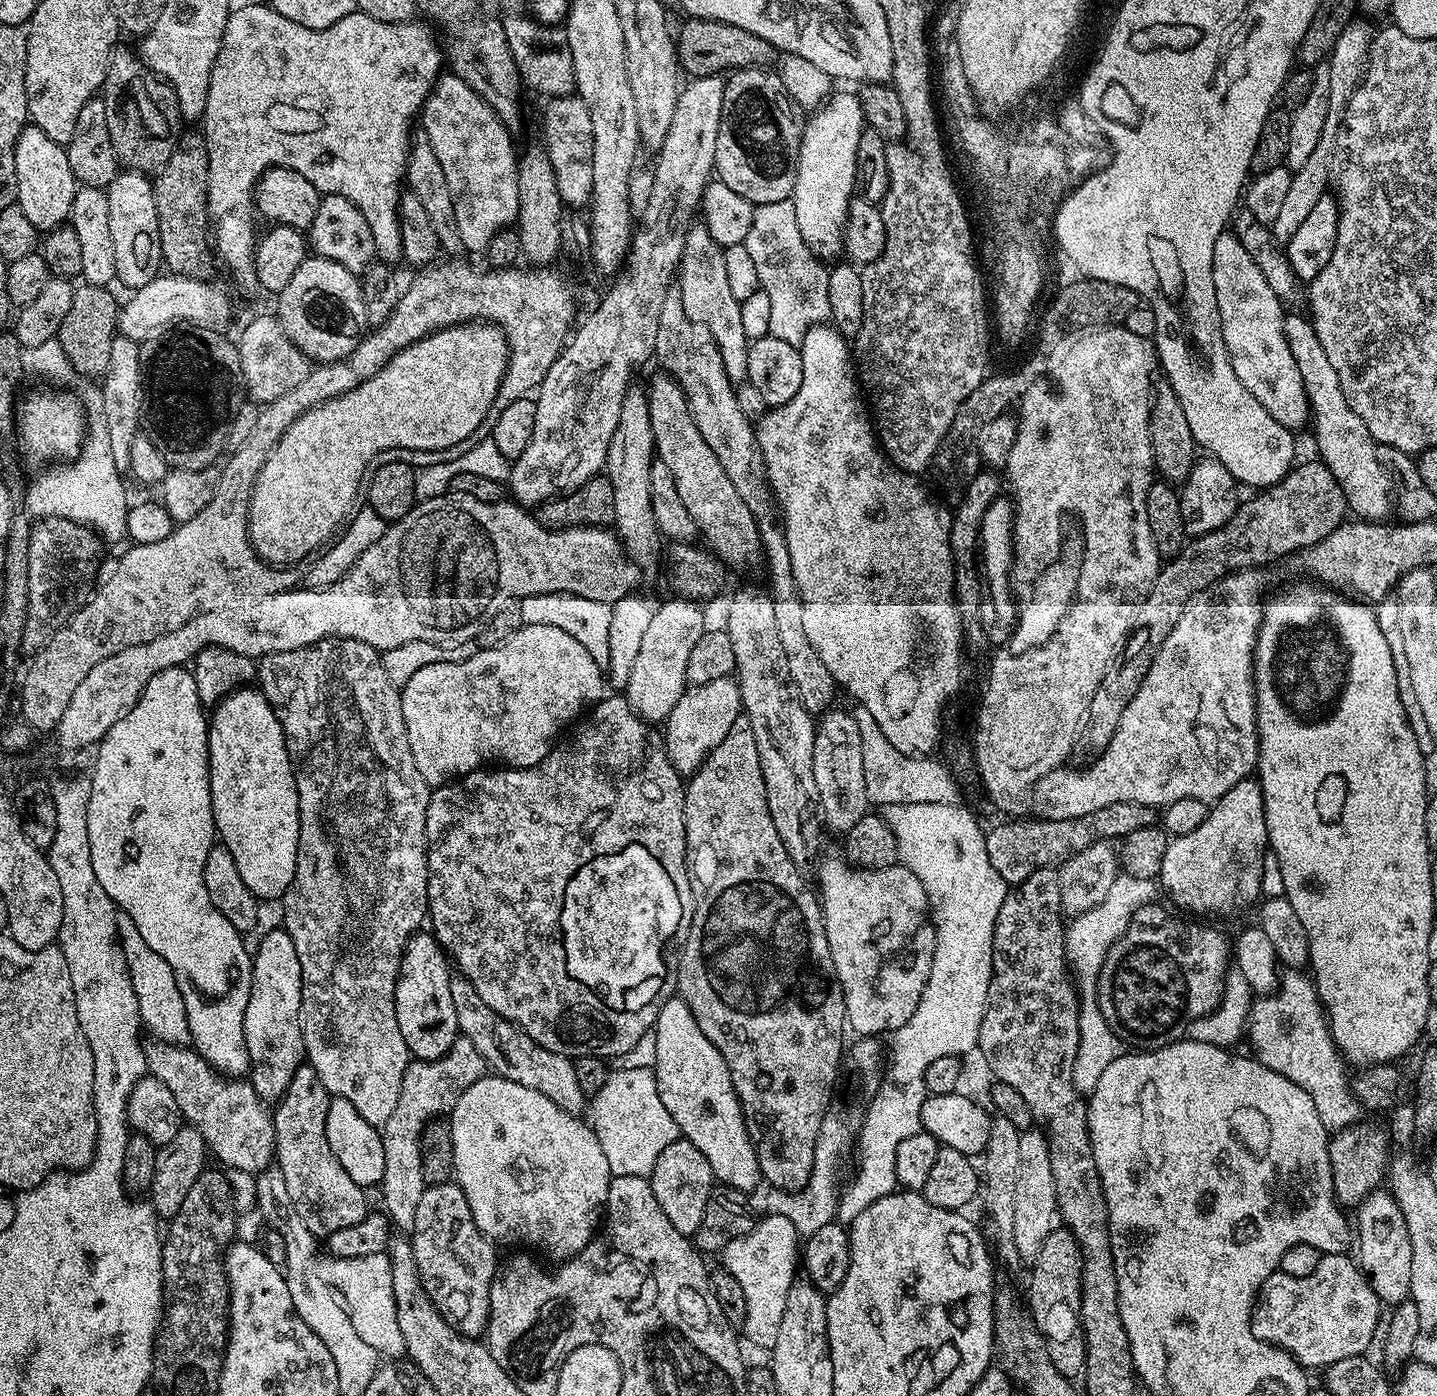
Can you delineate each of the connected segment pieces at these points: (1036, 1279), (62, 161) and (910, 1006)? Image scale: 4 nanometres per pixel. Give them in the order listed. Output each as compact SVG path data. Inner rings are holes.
M1058 1226L1042 1242L1035 1260L1031 1261L1032 1277L1028 1280L1028 1304L1036 1333L1044 1340L1046 1354L1054 1362L1054 1370L1069 1378L1076 1378L1084 1371L1086 1362L1086 1342L1084 1327L1080 1325L1080 1275L1082 1262L1080 1248L1076 1245L1074 1234Z
M26 126L20 131L16 142L14 170L16 203L40 234L50 231L51 228L59 228L71 217L78 185L74 170L70 170L70 158L65 145L54 142L54 138L42 134L42 130L35 126Z
M843 855L823 856L819 857L818 865L820 864L820 869L816 872L816 880L820 883L818 899L824 913L824 933L826 934L826 942L830 946L832 969L836 972L836 981L840 983L840 989L844 995L846 1024L851 1031L852 1028L856 1031L855 1035L857 1037L880 1038L883 1037L883 1032L885 1034L895 1032L896 1029L904 1025L906 1018L910 1018L910 1014L914 1012L914 1006L918 1006L918 998L922 996L924 983L930 974L930 962L932 961L934 946L936 945L936 930L932 927L926 890L922 890L922 882L918 882L918 878L914 878L912 871L899 863L891 864L888 868L858 868L854 870L852 865L844 859Z

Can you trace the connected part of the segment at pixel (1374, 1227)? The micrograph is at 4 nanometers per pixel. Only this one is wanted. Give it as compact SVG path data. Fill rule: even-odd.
M1375 1190L1355 1209L1354 1215L1354 1244L1360 1247L1358 1263L1367 1276L1376 1297L1385 1305L1395 1306L1409 1299L1410 1262L1412 1261L1412 1247L1410 1234L1406 1226L1406 1218L1393 1198L1391 1191Z

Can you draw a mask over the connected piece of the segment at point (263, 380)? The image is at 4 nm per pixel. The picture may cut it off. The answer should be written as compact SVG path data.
M275 315L256 316L240 332L240 340L235 341L236 349L242 362L242 378L244 391L249 401L261 406L274 402L274 398L282 398L289 390L294 390L308 376L310 361L294 342L282 330Z

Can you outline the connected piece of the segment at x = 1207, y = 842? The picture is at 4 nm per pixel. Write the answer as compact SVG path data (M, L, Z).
M1246 778L1222 798L1209 807L1206 822L1190 834L1171 837L1166 846L1166 858L1162 858L1162 870L1158 877L1161 889L1168 891L1168 896L1180 908L1193 912L1196 916L1232 916L1243 908L1248 908L1261 899L1260 887L1264 884L1264 852L1269 851L1268 831L1264 799L1259 779Z

